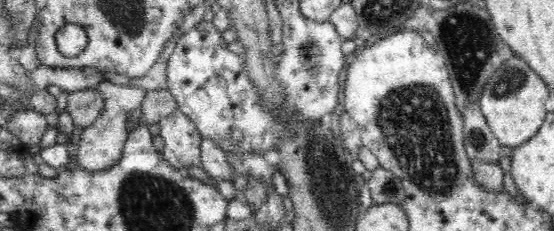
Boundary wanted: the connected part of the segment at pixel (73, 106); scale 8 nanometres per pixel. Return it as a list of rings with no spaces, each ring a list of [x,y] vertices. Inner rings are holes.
[[[71,90],[68,91],[67,108],[72,115],[74,125],[85,129],[102,114],[104,110],[104,95],[100,90]]]

